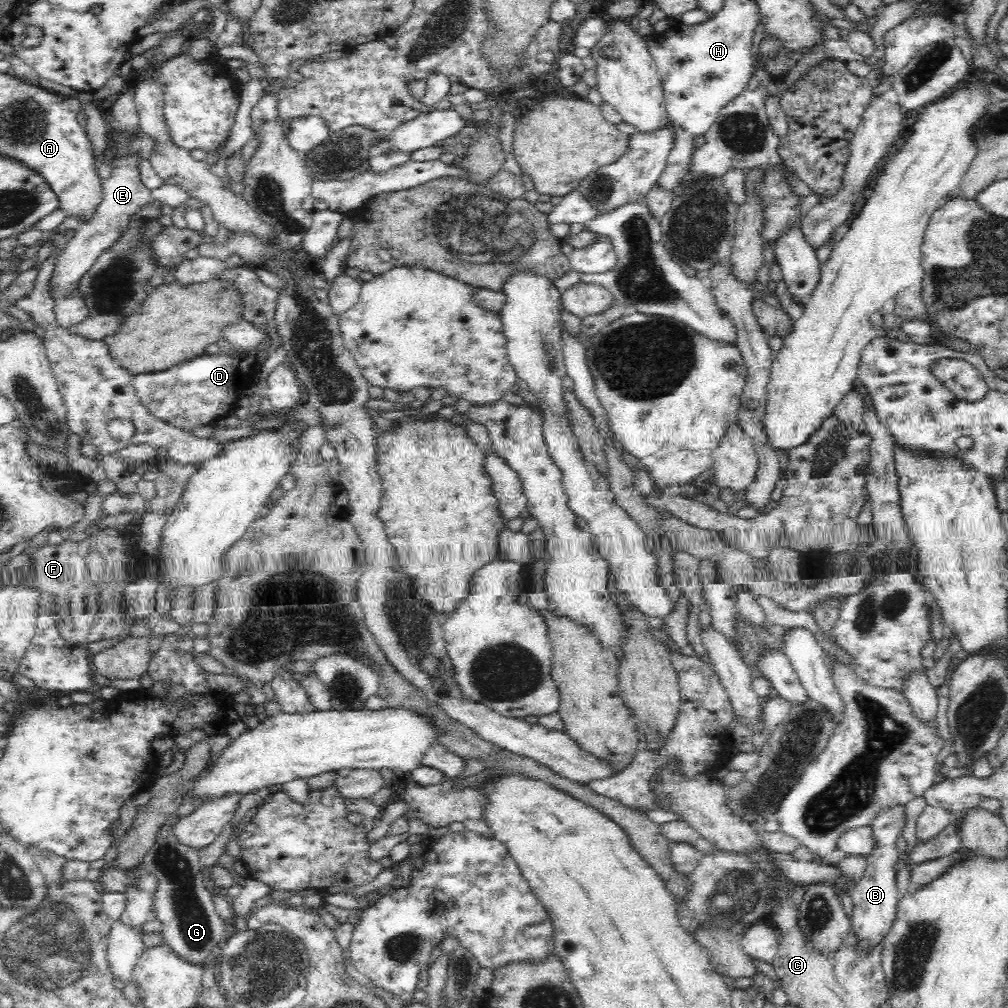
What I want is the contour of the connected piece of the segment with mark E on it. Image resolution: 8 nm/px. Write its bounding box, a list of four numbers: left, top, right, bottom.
[48,114,153,300]

